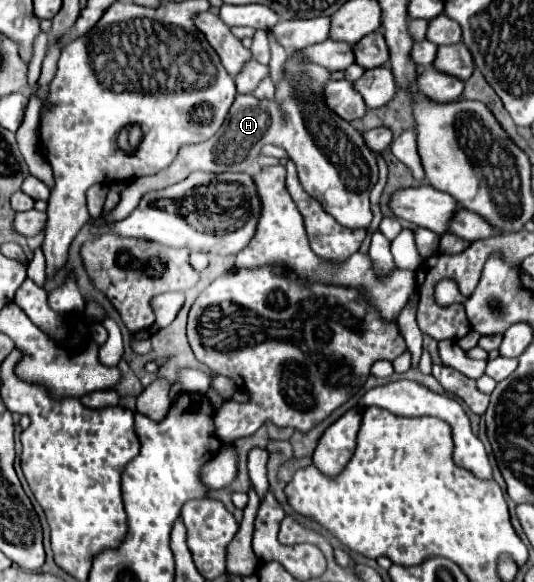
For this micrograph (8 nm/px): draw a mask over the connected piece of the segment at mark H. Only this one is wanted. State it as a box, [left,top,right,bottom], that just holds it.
[102,57,378,229]

